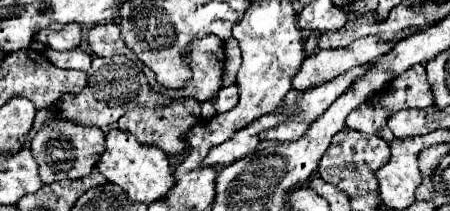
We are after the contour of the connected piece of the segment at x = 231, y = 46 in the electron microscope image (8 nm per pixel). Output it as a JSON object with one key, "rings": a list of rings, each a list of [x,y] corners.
{"rings":[[[230,38],[224,44],[224,50],[226,50],[226,62],[224,62],[224,86],[226,86],[226,84],[236,82],[236,72],[240,68],[242,58],[240,58],[240,48],[238,48],[236,38]]]}

